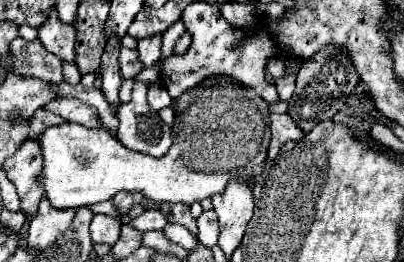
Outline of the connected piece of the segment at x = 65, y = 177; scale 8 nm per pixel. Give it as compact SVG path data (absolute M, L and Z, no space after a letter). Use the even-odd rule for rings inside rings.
M207 78L207 82L175 100L175 142L163 158L127 150L105 130L79 124L49 126L37 136L43 154L43 170L37 184L45 190L53 208L79 208L111 200L117 192L143 192L153 202L183 202L191 206L213 194L221 194L231 178L253 180L267 156L269 108L253 90L231 78ZM239 152L247 158L239 158ZM235 158L235 162L231 162Z

